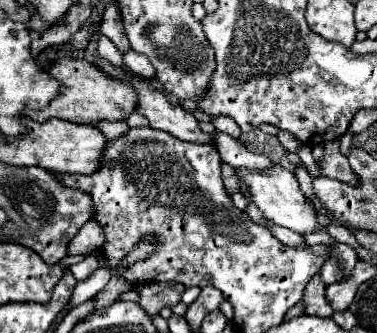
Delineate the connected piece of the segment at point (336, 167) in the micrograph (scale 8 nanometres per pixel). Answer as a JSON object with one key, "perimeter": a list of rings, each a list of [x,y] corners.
{"perimeter":[[[337,139],[333,143],[325,143],[325,157],[319,163],[319,167],[321,167],[321,175],[325,175],[325,177],[335,177],[335,179],[341,179],[345,183],[357,181],[357,177],[353,175],[349,163],[347,163],[347,157],[339,153]]]}

